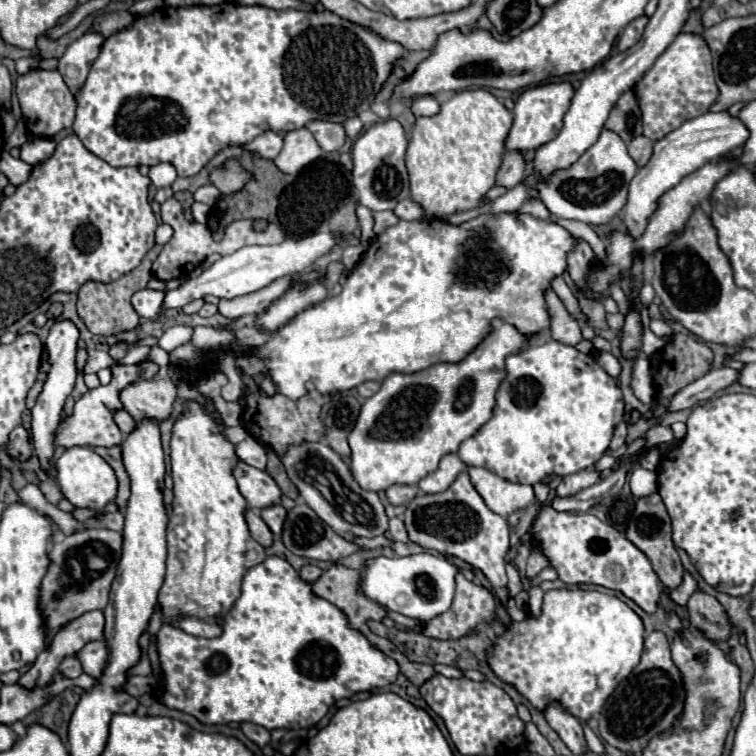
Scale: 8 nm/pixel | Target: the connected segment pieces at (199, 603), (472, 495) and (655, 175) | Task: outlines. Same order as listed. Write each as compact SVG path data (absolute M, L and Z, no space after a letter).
M186 399L182 413L174 421L172 437L170 437L170 465L172 465L172 481L174 481L174 499L172 513L168 515L166 527L166 543L168 543L168 559L166 559L166 579L158 593L158 607L162 611L162 621L196 637L220 637L222 635L222 619L232 609L234 601L240 597L240 583L248 569L262 563L266 559L266 551L256 539L252 539L246 523L248 501L240 495L234 479L234 467L238 465L238 455L234 443L230 443L224 435L222 417L214 417L216 411L210 399L194 401Z
M466 469L458 475L458 479L446 491L436 493L436 495L414 497L406 507L404 523L406 523L410 541L426 549L434 549L438 553L460 557L462 561L482 569L498 601L504 607L508 607L508 599L512 595L508 589L508 577L504 571L504 563L506 563L506 555L510 549L510 527L504 517L488 509L484 499L472 487L472 481Z
M722 111L722 113L704 113L696 119L690 119L676 131L668 133L664 139L656 141L654 155L636 173L636 177L630 183L628 203L624 207L624 225L630 231L630 235L634 235L634 237L642 235L648 217L656 209L658 195L662 195L668 189L672 189L674 185L678 185L682 181L682 177L700 169L704 163L714 161L714 159L730 153L732 149L742 147L746 139L748 139L748 129L736 117Z

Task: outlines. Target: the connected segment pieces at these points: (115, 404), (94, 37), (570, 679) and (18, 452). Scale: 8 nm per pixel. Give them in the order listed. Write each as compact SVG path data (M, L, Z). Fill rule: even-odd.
M144 361L142 365L130 365L130 367L114 367L112 369L112 381L108 385L100 385L98 389L88 391L86 395L82 395L72 413L62 417L58 431L54 435L54 447L74 447L74 445L86 445L86 447L114 447L122 443L122 431L118 429L118 425L112 419L112 411L120 409L122 403L118 399L118 393L132 381L136 381L138 377L150 379L152 375L156 375L158 365L152 361ZM144 371L144 373L142 373Z
M88 31L86 35L70 43L64 55L58 59L58 71L62 73L72 93L76 93L84 85L90 65L98 57L102 43L104 43L104 37L100 33Z
M560 589L544 593L540 617L528 617L524 623L512 621L504 637L494 643L488 663L534 707L546 709L548 701L556 699L574 717L586 721L638 665L642 645L644 623L624 601L600 591Z
M16 427L10 433L8 453L14 455L14 457L20 457L20 459L28 459L30 457L32 449L30 449L30 443L28 443L28 431L24 427Z

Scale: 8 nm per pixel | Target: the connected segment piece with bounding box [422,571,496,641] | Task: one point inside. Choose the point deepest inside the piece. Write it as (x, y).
(473, 604)

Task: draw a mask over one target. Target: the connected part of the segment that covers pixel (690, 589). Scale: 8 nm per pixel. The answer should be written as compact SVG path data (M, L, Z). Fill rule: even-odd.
M686 573L684 579L682 579L682 583L680 583L676 589L670 591L670 599L672 599L676 605L682 605L682 607L684 607L694 591L696 591L696 581L692 579L690 573Z

